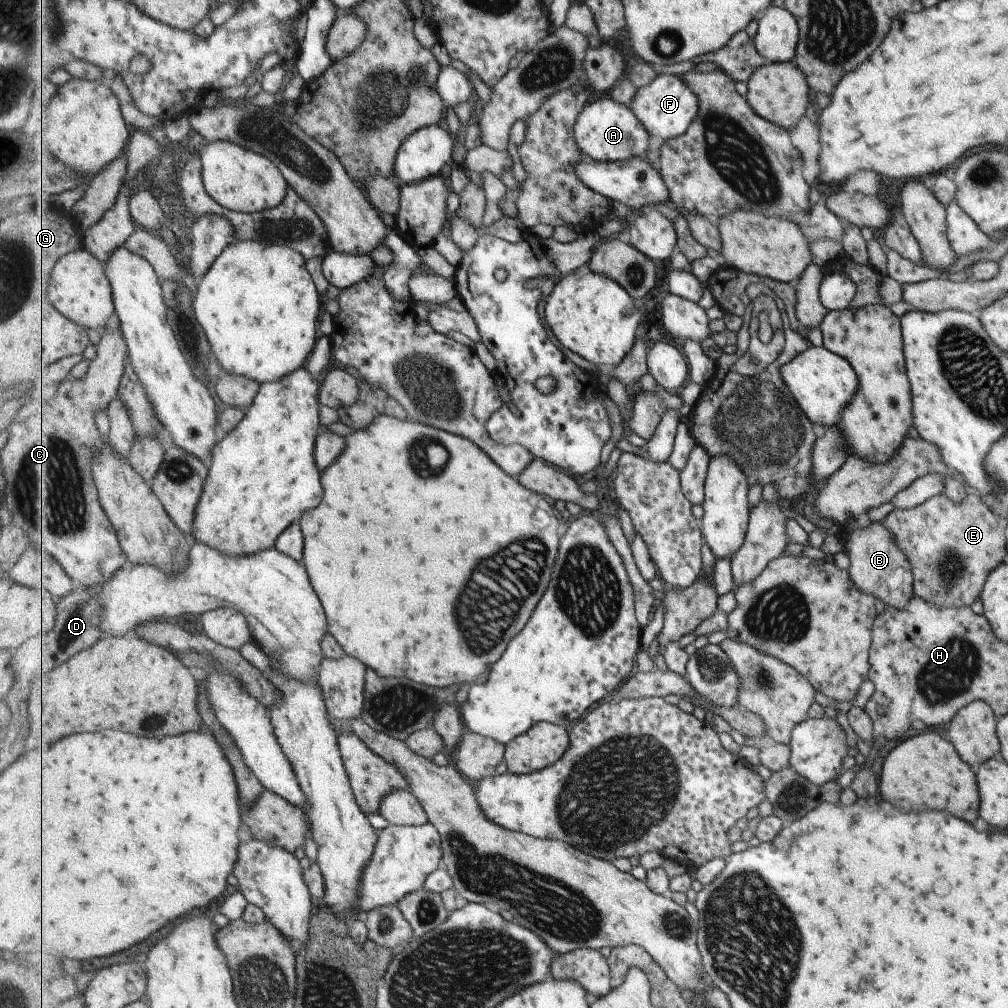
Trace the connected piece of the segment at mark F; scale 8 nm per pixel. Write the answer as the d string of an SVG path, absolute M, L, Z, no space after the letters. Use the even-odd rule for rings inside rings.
M662 73L652 83L640 88L631 104L635 115L643 122L651 137L661 138L663 142L686 134L698 118L700 106L698 95L683 77Z

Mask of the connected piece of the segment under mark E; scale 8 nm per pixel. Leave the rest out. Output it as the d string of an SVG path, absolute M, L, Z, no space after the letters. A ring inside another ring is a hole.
M974 492L966 494L959 503L936 495L911 509L893 509L879 522L890 531L910 563L912 594L937 607L970 607L979 598L988 572L1002 563L1006 555L1004 530L1007 520L990 512Z

